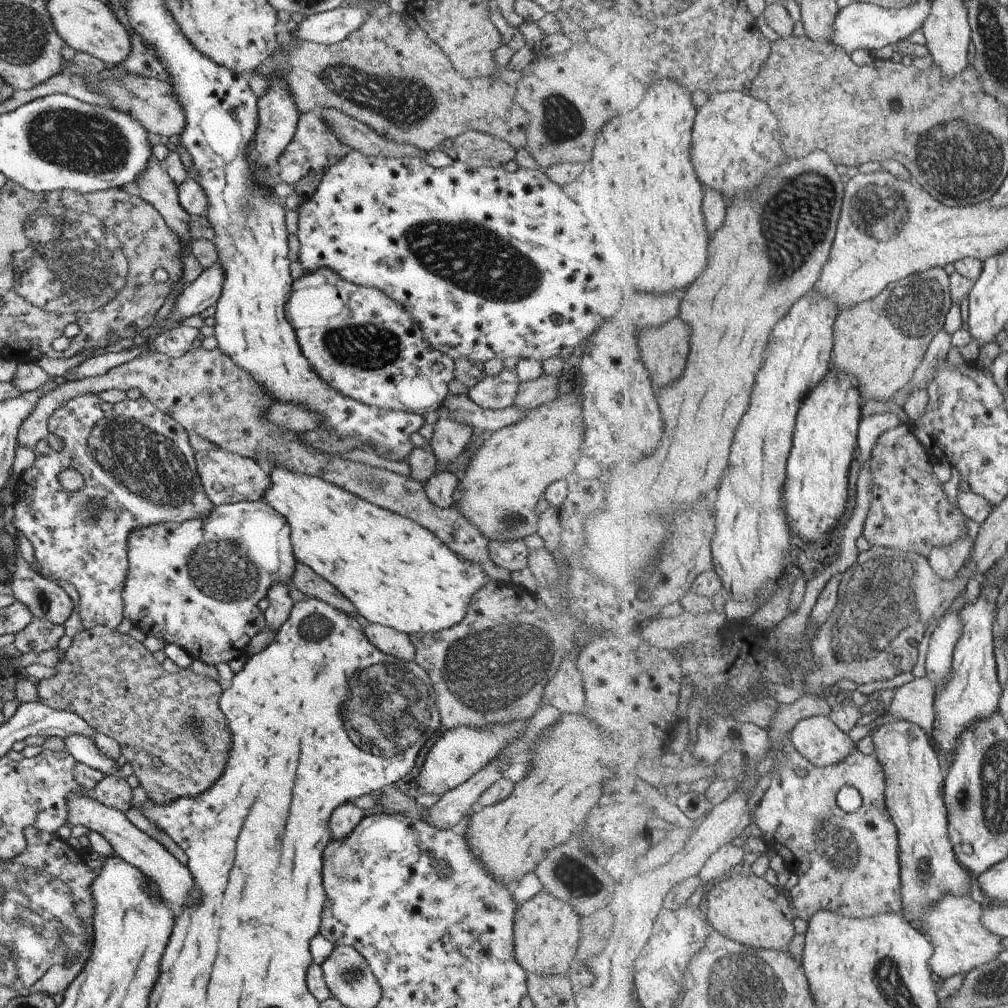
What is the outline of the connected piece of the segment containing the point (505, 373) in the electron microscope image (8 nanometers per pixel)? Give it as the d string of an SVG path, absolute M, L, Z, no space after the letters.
M502 368L502 371L494 376L484 376L484 378L475 386L467 390L466 396L483 409L505 409L513 405L514 397L518 388L518 378L515 370Z

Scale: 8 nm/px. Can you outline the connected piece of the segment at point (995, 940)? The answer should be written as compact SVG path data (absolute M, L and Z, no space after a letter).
M945 894L933 908L925 912L922 932L933 944L935 952L929 964L939 980L955 976L955 974L966 976L975 968L980 968L983 964L999 958L1001 952L1005 951L1005 946L1001 944L1003 938L993 934L981 922L983 905L975 902L970 895Z

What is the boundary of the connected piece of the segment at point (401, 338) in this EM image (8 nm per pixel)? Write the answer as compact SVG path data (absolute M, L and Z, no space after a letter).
M320 268L312 273L305 273L291 283L291 291L289 292L286 305L284 306L284 316L296 337L302 356L308 361L310 368L316 373L316 376L329 384L334 391L341 395L347 396L353 401L365 405L372 405L376 408L393 411L413 412L417 415L422 415L430 411L438 411L441 408L442 401L449 394L447 383L453 379L454 362L447 356L440 354L437 350L431 349L429 344L422 338L421 330L417 324L413 324L407 316L407 312L401 309L399 304L392 302L384 293L379 290L368 287L361 287L353 283L348 283L342 278L339 278L333 271Z

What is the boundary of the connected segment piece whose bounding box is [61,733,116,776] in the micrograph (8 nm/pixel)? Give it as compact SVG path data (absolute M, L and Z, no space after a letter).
M74 733L61 739L64 744L63 751L67 752L75 762L93 768L104 776L115 773L116 760L103 756L95 747L92 738Z

